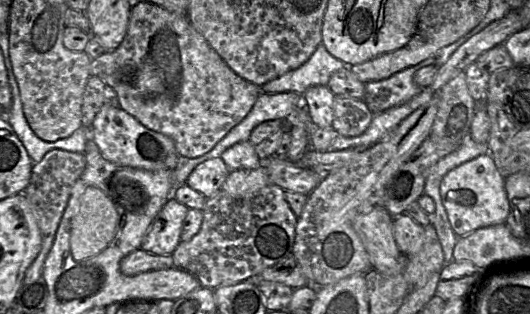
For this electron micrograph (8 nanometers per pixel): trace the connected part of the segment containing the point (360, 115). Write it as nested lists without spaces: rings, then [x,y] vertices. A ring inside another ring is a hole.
[[[335,96],[331,127],[344,137],[356,137],[370,125],[373,113],[362,100]]]

